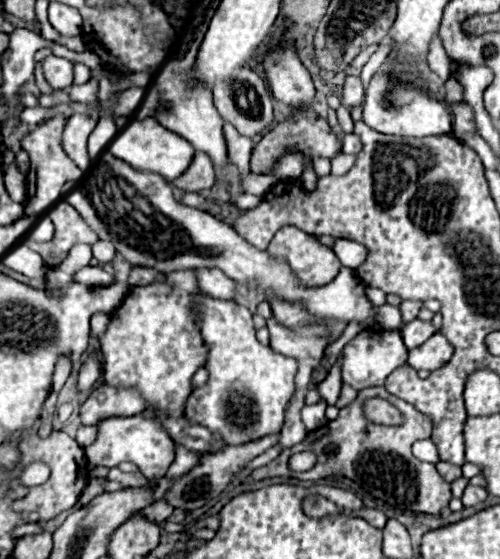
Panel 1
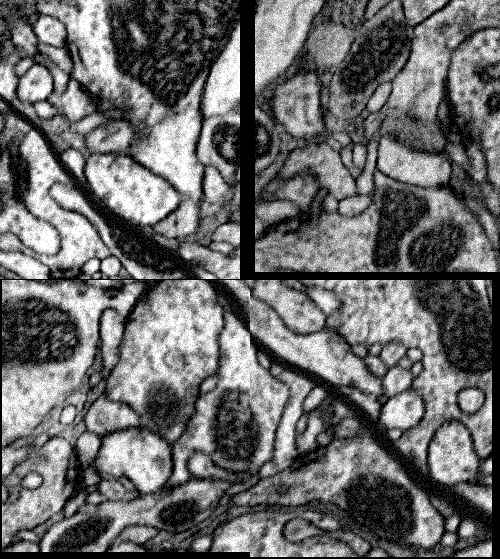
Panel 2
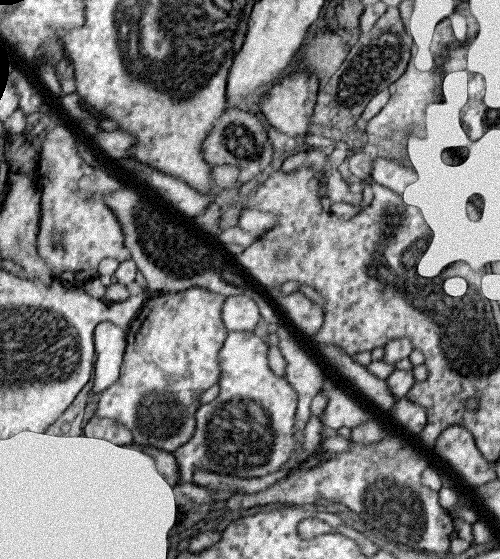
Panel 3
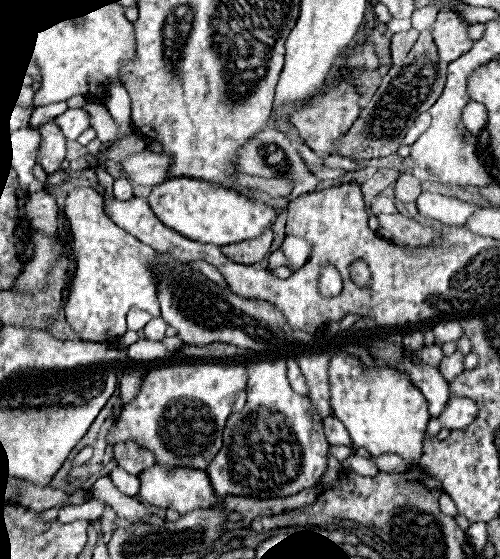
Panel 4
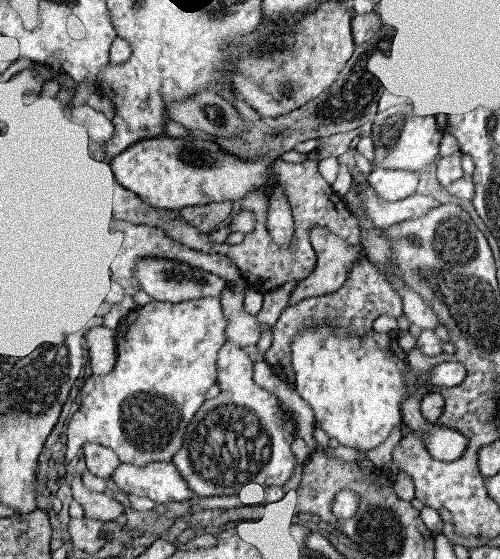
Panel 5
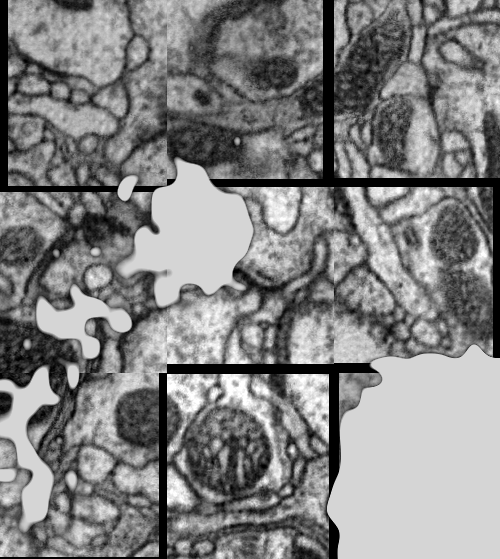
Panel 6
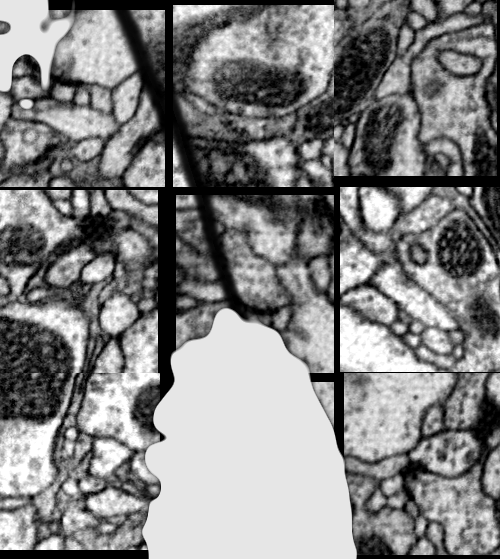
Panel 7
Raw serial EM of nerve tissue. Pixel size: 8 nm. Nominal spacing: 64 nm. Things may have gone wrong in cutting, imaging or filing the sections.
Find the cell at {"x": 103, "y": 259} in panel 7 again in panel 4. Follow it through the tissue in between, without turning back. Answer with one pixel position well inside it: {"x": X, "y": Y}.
{"x": 137, "y": 319}

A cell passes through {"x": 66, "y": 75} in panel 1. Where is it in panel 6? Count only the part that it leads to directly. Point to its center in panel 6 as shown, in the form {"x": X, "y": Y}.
{"x": 27, "y": 85}

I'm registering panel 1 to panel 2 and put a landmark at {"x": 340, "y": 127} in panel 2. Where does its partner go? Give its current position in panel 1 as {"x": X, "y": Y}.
{"x": 323, "y": 85}

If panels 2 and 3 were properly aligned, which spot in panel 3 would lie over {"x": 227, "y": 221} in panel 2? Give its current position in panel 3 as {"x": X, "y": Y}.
{"x": 241, "y": 223}

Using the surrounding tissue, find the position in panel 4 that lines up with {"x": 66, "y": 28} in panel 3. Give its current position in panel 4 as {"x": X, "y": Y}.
{"x": 112, "y": 47}

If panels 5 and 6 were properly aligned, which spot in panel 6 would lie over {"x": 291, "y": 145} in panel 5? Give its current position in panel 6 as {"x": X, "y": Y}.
{"x": 283, "y": 134}

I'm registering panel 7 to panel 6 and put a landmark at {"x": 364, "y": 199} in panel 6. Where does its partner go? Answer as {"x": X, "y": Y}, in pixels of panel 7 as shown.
{"x": 362, "y": 213}

